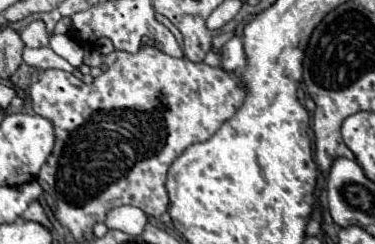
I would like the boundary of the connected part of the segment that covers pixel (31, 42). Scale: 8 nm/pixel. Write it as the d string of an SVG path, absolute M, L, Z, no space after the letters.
M40 19L32 21L32 23L20 33L20 37L22 37L22 41L24 41L26 47L44 47L44 45L48 45L48 39L50 39L48 33L46 33L46 23L40 21Z

